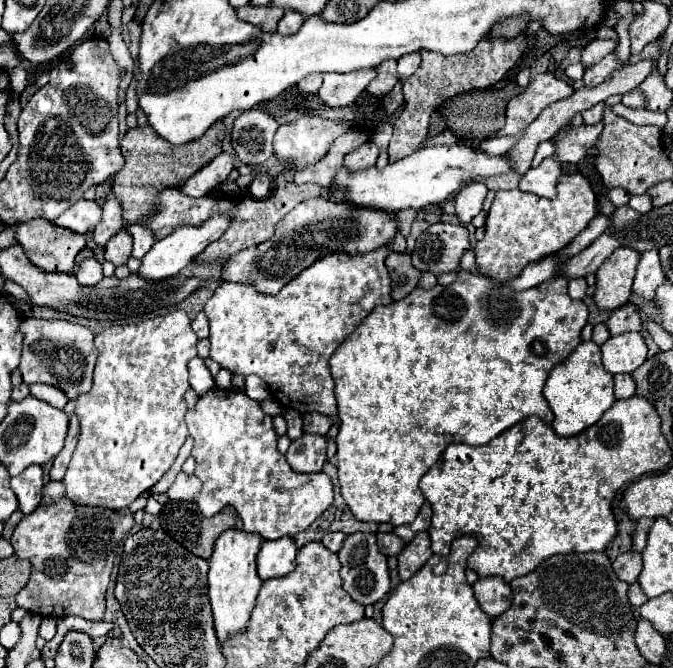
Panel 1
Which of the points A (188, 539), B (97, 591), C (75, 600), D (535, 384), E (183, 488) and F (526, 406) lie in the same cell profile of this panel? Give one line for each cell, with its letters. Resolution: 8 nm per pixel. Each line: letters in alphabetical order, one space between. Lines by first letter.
A
B C
D F
E

